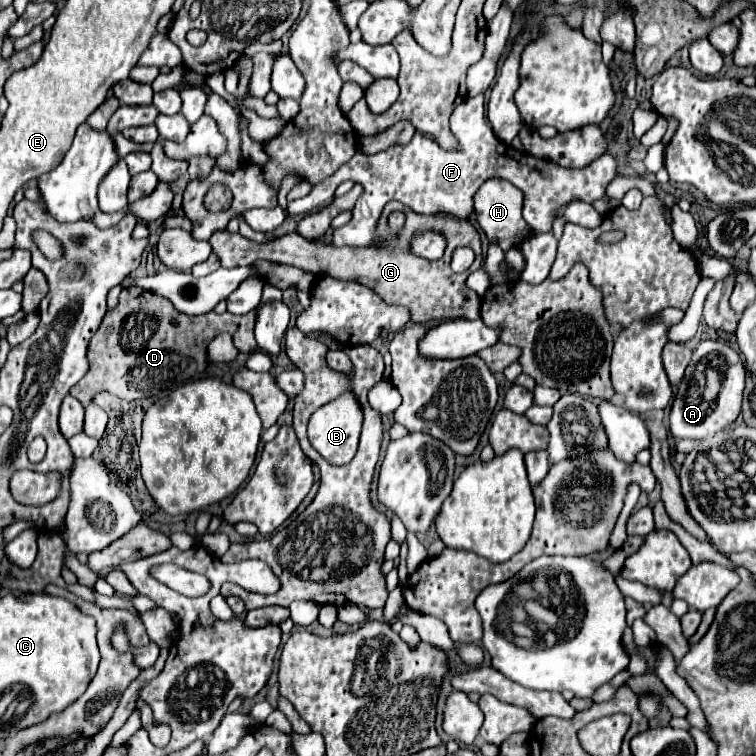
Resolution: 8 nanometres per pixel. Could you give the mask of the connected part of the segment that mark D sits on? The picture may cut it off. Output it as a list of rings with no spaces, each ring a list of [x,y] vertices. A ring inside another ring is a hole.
[[[138,287],[122,289],[118,305],[108,309],[100,329],[90,339],[90,369],[82,381],[70,389],[70,395],[74,395],[84,407],[98,391],[110,391],[120,399],[132,401],[154,397],[160,389],[160,397],[164,397],[176,387],[200,377],[200,373],[206,369],[206,345],[220,333],[230,333],[240,353],[258,351],[254,321],[256,311],[250,311],[248,315],[232,315],[228,311],[218,315],[216,311],[210,311],[190,317],[186,313],[178,313],[178,309],[174,309],[166,297],[158,297]],[[132,381],[138,381],[138,387],[132,387]]]

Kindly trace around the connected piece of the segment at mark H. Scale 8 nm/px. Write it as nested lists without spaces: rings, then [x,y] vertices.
[[[488,179],[474,195],[474,211],[476,211],[476,221],[480,229],[486,233],[488,241],[500,245],[502,251],[518,247],[532,233],[530,225],[526,225],[522,217],[522,191],[514,187],[510,181]]]

